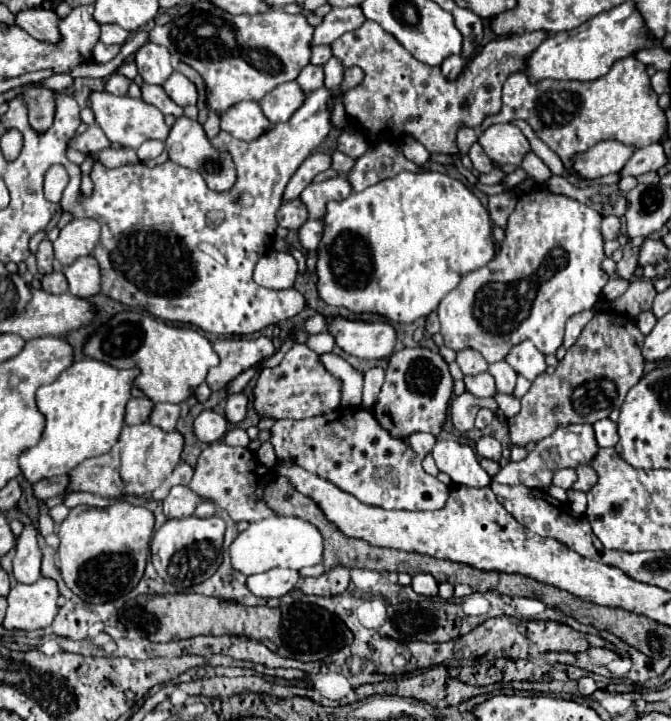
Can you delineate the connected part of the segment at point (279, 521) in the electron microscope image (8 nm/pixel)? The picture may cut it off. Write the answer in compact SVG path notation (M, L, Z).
M271 516L259 522L253 522L245 532L239 532L239 536L231 544L231 566L239 570L245 576L261 574L271 568L293 568L301 570L303 566L321 564L323 558L323 538L319 530L301 520L301 518L287 518L287 516Z

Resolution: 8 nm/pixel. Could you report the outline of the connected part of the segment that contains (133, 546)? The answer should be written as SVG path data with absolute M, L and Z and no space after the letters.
M123 500L113 502L109 508L89 508L89 506L71 508L69 516L57 528L57 536L61 540L57 554L61 558L61 576L67 588L71 588L71 592L75 592L81 600L91 602L91 604L111 602L131 592L141 580L145 564L147 564L153 522L155 518L147 508L133 506Z

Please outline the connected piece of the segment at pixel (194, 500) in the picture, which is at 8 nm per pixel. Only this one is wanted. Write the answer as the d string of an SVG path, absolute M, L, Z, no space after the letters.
M173 486L169 496L163 500L163 512L167 518L193 516L199 500L201 498L193 490L189 490L187 486Z

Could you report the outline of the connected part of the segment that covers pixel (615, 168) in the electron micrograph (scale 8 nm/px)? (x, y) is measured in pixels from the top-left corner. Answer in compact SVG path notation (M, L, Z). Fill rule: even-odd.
M605 140L597 142L583 154L575 154L571 158L571 166L583 178L601 178L613 172L621 172L633 152L635 148L631 146L625 146L617 140Z

